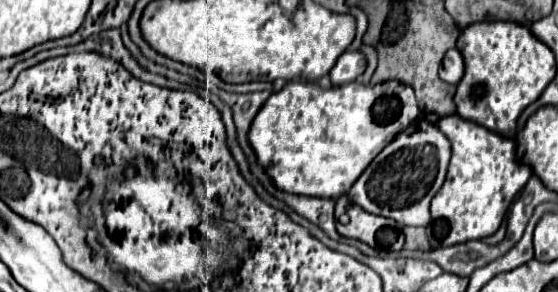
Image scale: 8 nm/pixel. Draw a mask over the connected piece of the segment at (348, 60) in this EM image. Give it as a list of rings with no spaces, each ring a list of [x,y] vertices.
[[[345,51],[337,59],[337,63],[331,69],[329,77],[331,77],[333,85],[345,85],[349,81],[359,79],[365,69],[367,69],[367,59],[361,51]]]

